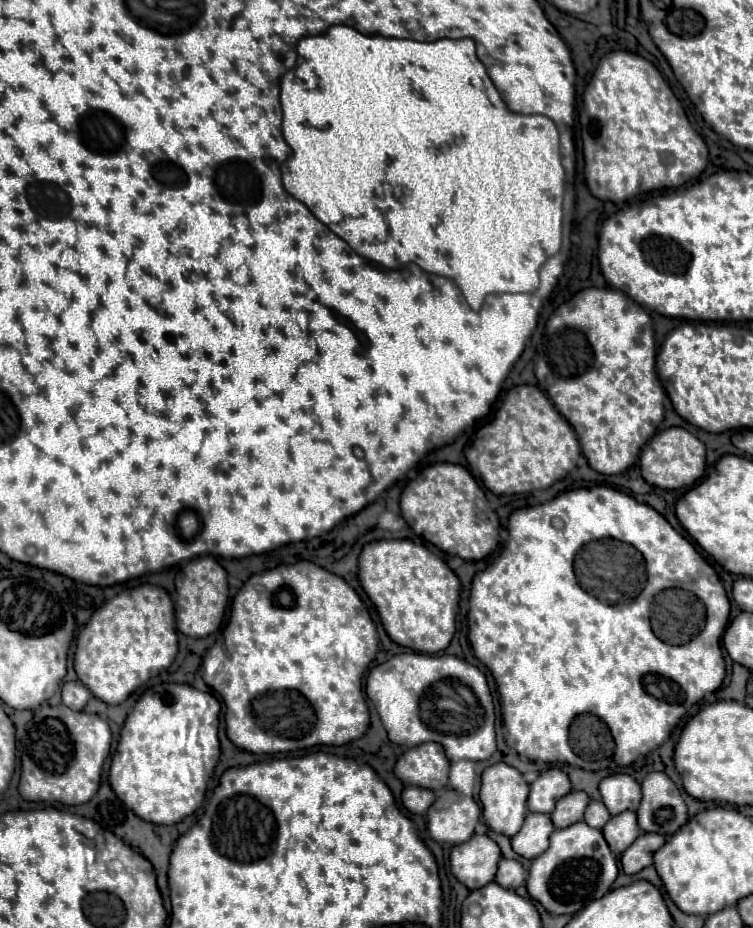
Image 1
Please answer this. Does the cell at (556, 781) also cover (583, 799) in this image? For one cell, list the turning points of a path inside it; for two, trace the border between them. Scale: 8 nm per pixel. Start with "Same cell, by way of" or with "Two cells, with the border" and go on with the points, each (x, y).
Two cells, with the border (551, 815), (553, 813), (554, 807), (556, 806), (556, 803), (561, 798), (564, 798), (567, 794), (569, 794), (569, 792), (572, 792), (572, 789)

